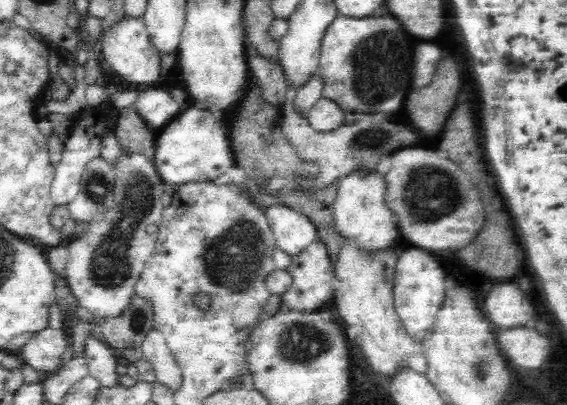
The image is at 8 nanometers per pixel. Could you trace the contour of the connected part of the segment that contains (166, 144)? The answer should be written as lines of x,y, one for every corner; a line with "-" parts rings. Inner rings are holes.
188,108
156,134
155,168
158,175
168,184
186,184
214,180
228,176
228,168
234,164
234,153
227,134
225,121
213,111

